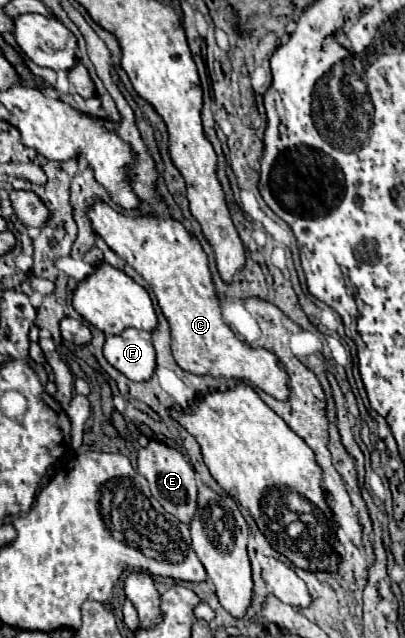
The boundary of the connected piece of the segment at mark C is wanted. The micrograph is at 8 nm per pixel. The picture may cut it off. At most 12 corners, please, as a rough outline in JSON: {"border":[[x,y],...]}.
{"border":[[171,216],[89,218],[151,286],[173,356],[197,376],[289,376],[223,320],[207,256]]}

